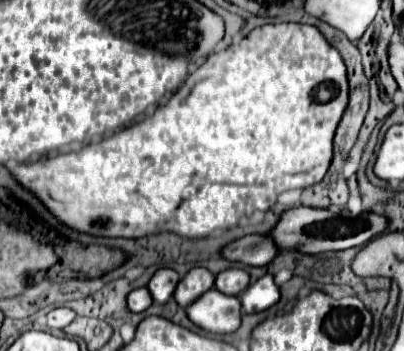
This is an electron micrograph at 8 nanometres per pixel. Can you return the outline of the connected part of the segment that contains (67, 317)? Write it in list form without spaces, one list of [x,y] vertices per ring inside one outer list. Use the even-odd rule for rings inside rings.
[[[59,307],[59,309],[53,309],[47,313],[47,325],[51,329],[63,329],[67,327],[71,321],[75,319],[75,311],[67,309],[67,307]]]

